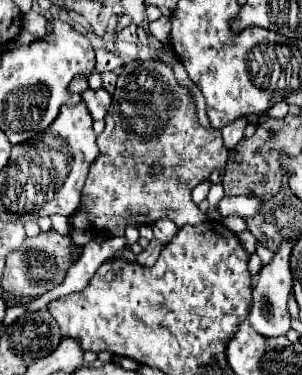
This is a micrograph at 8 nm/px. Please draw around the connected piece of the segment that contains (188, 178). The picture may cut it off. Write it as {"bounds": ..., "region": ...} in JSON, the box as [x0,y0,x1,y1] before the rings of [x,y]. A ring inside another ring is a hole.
{"bounds":[82,60,230,236],"region":[[[134,60],[134,62],[126,64],[126,66],[122,68],[122,72],[118,74],[116,92],[112,94],[112,106],[110,106],[110,110],[108,110],[104,122],[106,122],[106,128],[104,128],[104,132],[98,136],[100,154],[98,154],[98,158],[92,162],[90,172],[88,172],[88,176],[86,176],[86,186],[84,186],[84,190],[82,190],[82,208],[86,208],[86,212],[88,212],[88,222],[90,222],[90,226],[92,226],[94,230],[108,232],[110,236],[122,236],[122,234],[124,234],[124,228],[126,228],[128,224],[132,224],[132,226],[152,224],[152,222],[156,222],[158,218],[164,218],[164,216],[168,216],[178,228],[182,228],[184,224],[192,224],[192,226],[196,226],[196,224],[202,224],[202,222],[208,220],[208,216],[206,216],[206,214],[192,202],[190,192],[192,192],[192,188],[198,186],[200,182],[208,180],[210,174],[212,174],[214,170],[226,166],[226,160],[228,160],[230,150],[224,146],[224,140],[222,140],[220,130],[200,126],[200,122],[198,122],[198,118],[196,118],[196,104],[194,104],[192,94],[188,92],[188,88],[184,88],[184,86],[176,80],[176,76],[174,76],[174,72],[172,72],[172,68],[170,68],[168,64],[164,64],[162,60],[146,60],[146,62],[142,62],[142,60]],[[156,160],[168,160],[168,168],[164,166],[158,174],[152,174],[152,166],[156,164]]]}

